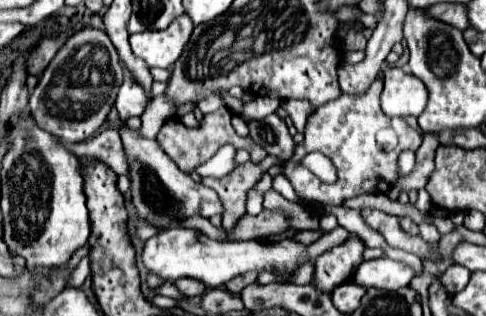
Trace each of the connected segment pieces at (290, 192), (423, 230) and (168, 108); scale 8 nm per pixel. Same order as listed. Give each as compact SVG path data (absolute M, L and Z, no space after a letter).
M278 174L274 180L272 180L272 190L276 190L276 192L280 192L286 200L290 200L290 202L296 202L296 198L294 198L294 188L292 188L292 184L282 176L282 174Z
M422 222L422 224L418 224L418 228L420 228L420 238L424 238L426 242L432 242L432 240L440 238L436 226L430 224L430 222Z
M158 96L152 102L148 102L144 114L142 114L142 126L140 132L148 138L154 138L158 134L158 128L170 120L176 114L174 104L166 96Z

